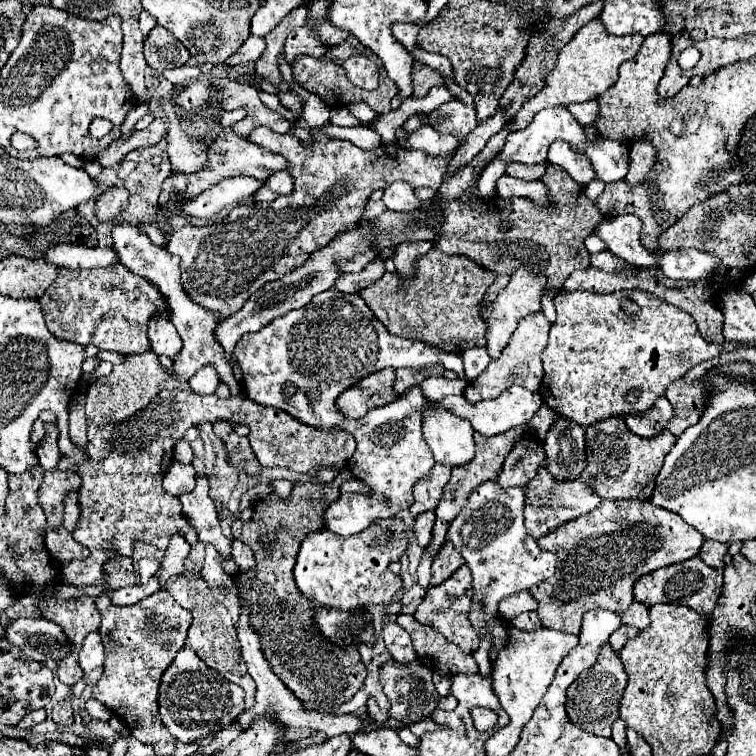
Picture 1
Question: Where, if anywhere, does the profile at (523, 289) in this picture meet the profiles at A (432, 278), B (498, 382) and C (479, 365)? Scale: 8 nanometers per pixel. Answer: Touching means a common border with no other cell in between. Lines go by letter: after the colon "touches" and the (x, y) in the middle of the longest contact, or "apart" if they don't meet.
A: touches (484, 322)
B: touches (513, 332)
C: touches (488, 352)

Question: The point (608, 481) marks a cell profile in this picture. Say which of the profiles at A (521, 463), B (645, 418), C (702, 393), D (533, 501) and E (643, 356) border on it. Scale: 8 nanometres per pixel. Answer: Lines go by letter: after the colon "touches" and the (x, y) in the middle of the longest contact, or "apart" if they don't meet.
A: apart
B: touches (638, 435)
C: touches (670, 432)
D: touches (592, 488)
E: touches (604, 418)

